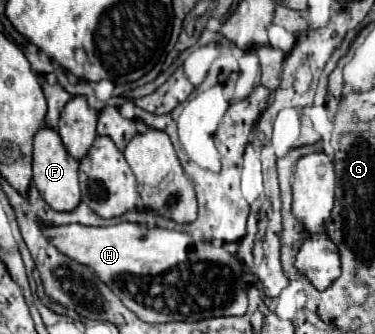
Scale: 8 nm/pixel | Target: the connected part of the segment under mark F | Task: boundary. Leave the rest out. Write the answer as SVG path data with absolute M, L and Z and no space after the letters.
M42 128L34 138L34 186L38 188L44 202L58 212L72 212L80 204L80 186L78 186L78 162L70 158L56 130Z

